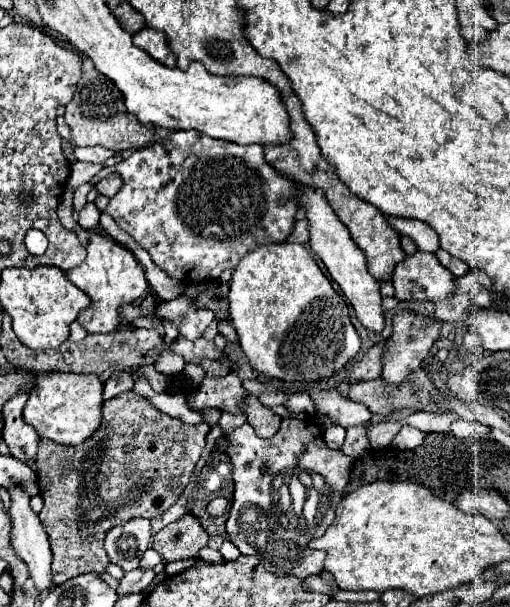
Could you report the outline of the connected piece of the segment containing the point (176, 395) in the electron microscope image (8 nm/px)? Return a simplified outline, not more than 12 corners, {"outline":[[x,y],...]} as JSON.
{"outline":[[146,381],[134,385],[136,393],[148,397],[162,413],[180,417],[186,423],[204,421],[186,405],[178,389],[154,393]]}

